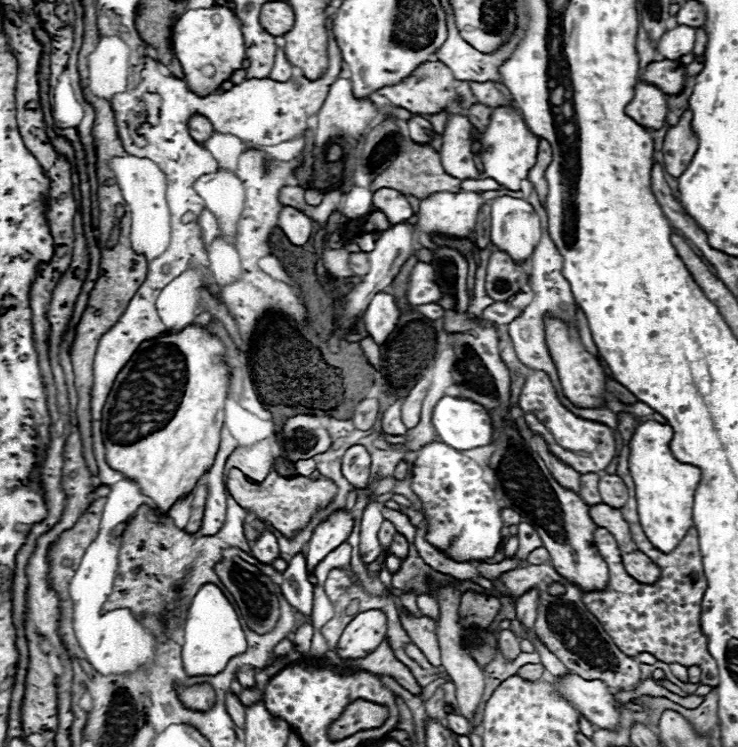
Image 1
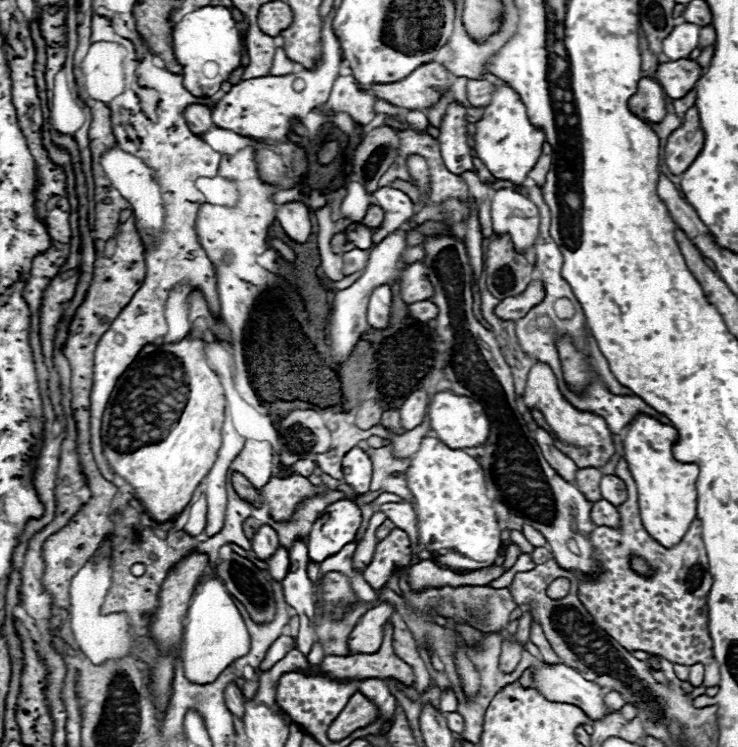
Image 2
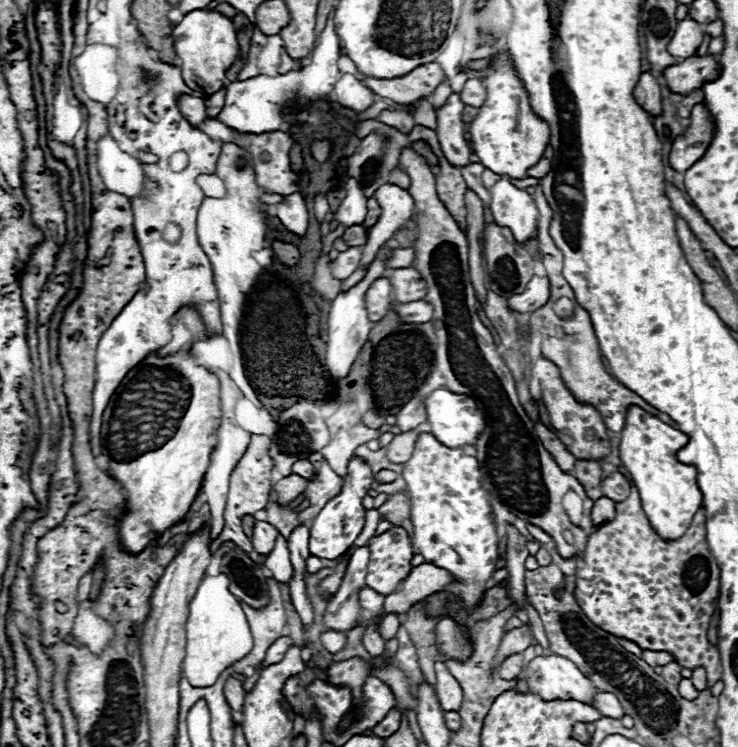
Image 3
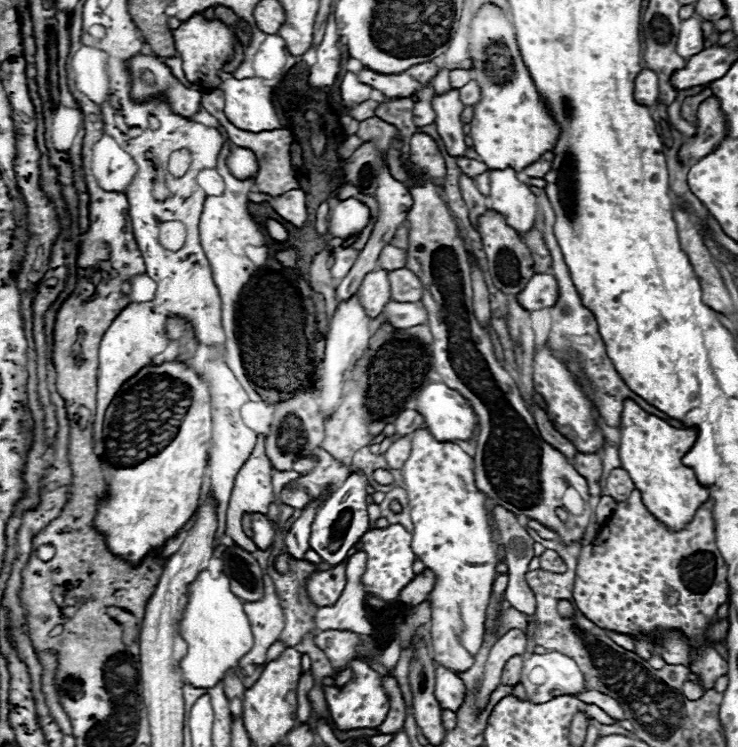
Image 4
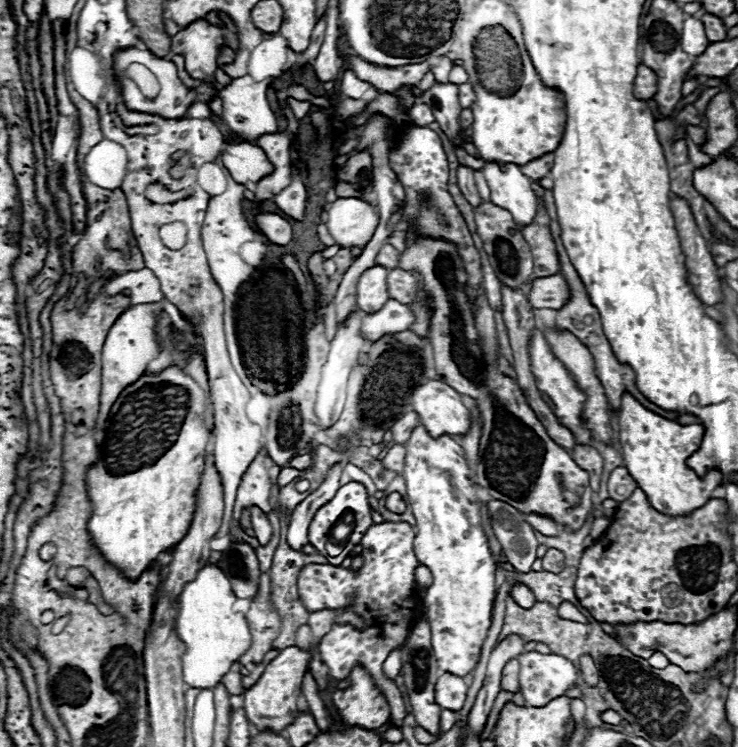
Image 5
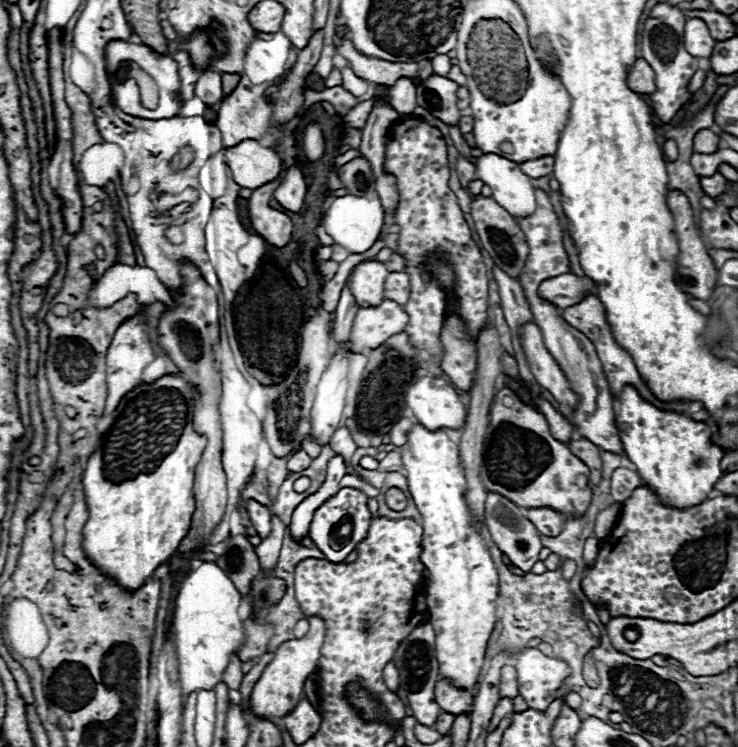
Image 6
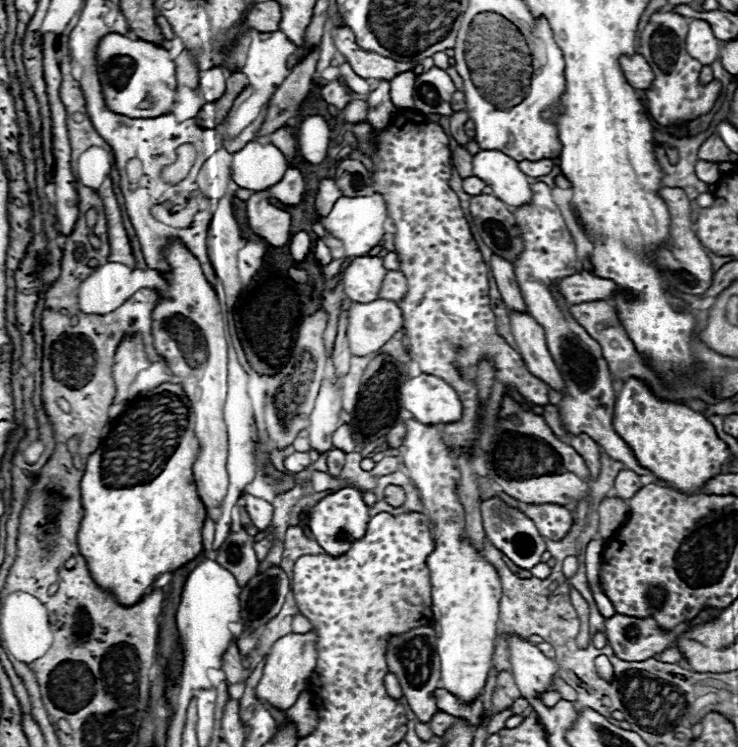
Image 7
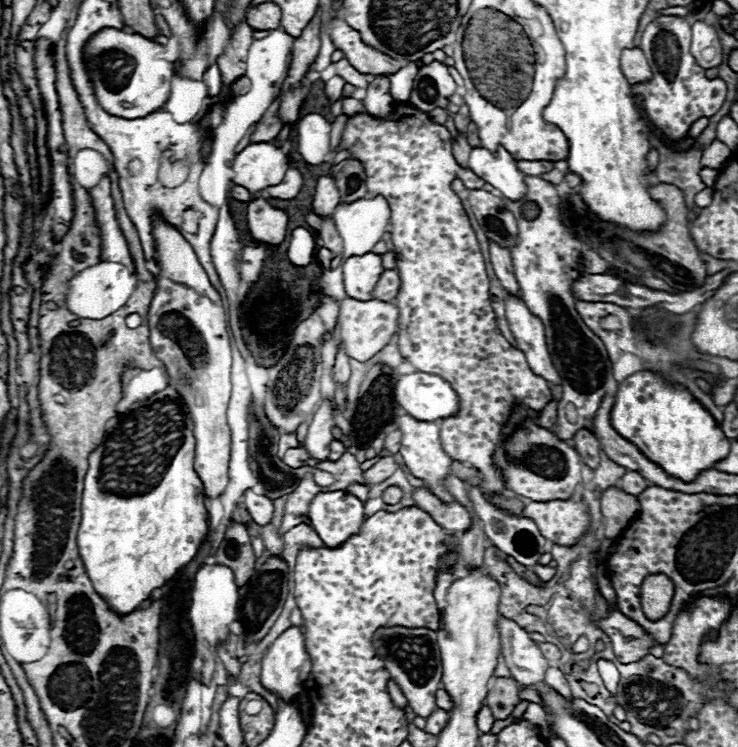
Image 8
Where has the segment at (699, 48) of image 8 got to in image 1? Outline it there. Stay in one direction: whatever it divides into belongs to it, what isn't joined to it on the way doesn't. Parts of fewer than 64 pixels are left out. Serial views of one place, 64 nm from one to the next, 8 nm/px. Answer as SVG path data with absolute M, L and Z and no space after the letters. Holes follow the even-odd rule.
M676 26L668 30L660 40L658 40L658 52L666 60L678 60L684 54L690 54L696 42L696 28L692 26Z

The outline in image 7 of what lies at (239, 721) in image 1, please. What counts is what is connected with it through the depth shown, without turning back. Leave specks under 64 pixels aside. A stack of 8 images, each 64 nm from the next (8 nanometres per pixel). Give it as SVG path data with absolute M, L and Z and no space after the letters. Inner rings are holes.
M232 642L232 646L226 650L226 654L222 656L224 664L222 664L222 670L226 672L226 682L228 684L236 684L236 682L242 682L244 680L244 668L242 668L242 656L238 652L238 646L236 642Z

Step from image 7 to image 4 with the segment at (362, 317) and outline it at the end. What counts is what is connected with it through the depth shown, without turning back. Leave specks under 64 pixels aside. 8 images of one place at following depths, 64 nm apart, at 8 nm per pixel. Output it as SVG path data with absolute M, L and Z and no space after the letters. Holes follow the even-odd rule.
M388 302L386 310L382 310L382 314L374 320L370 320L370 328L378 328L382 322L390 322L394 328L412 328L418 324L424 324L428 318L426 310L422 304L414 304L414 302Z

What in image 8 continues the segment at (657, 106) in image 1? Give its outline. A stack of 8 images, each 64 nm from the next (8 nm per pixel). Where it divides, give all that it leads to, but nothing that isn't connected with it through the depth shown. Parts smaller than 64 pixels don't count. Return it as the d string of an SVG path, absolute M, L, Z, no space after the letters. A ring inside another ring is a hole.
M626 48L626 50L622 50L622 54L620 54L620 68L622 68L622 74L626 76L626 80L630 84L638 84L638 82L644 82L644 80L652 78L650 66L648 66L646 56L642 54L640 48Z

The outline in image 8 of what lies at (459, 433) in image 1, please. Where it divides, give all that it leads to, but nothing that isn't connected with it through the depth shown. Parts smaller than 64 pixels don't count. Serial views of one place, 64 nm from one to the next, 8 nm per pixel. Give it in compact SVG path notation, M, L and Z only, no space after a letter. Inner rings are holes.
M414 372L400 376L394 386L394 400L416 420L434 422L458 412L454 388L436 374Z

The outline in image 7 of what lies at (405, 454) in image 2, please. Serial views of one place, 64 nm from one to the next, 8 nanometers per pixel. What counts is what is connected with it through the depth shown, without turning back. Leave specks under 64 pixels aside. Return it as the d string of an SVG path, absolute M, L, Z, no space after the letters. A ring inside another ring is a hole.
M386 456L380 462L376 462L376 466L370 470L372 476L386 476L400 470L400 458L398 456Z

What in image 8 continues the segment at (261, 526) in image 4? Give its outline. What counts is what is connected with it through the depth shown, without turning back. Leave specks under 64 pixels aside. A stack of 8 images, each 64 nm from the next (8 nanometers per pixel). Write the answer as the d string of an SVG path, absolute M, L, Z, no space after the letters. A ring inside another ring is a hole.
M252 490L244 492L244 506L250 512L252 520L260 526L268 524L272 520L272 512L274 512L274 502L262 494L254 494Z

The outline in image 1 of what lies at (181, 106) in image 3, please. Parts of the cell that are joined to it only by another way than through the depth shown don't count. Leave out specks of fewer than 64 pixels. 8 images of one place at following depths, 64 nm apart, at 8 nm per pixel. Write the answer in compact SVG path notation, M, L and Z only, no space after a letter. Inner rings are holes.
M192 114L190 116L190 122L188 122L188 128L190 128L190 134L192 134L192 138L198 142L198 144L204 144L208 138L210 138L210 134L212 134L212 124L210 124L210 120L206 118L206 116L202 116L202 114Z

